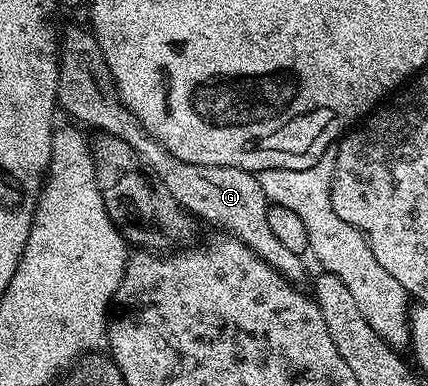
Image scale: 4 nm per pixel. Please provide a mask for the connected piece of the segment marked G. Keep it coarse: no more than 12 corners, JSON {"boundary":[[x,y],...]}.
{"boundary":[[93,31],[60,36],[58,108],[128,142],[191,216],[291,284],[257,175],[176,158],[124,106]]}

